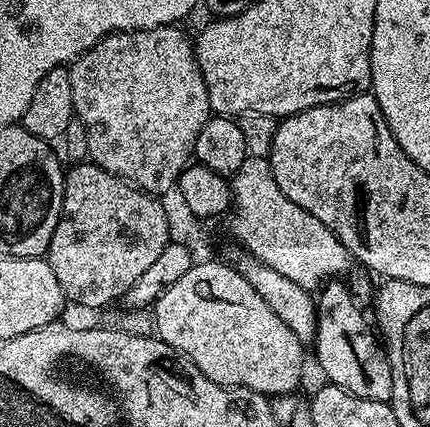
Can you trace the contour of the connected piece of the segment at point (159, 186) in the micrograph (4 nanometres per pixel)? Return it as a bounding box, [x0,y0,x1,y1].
[68,24,211,198]

